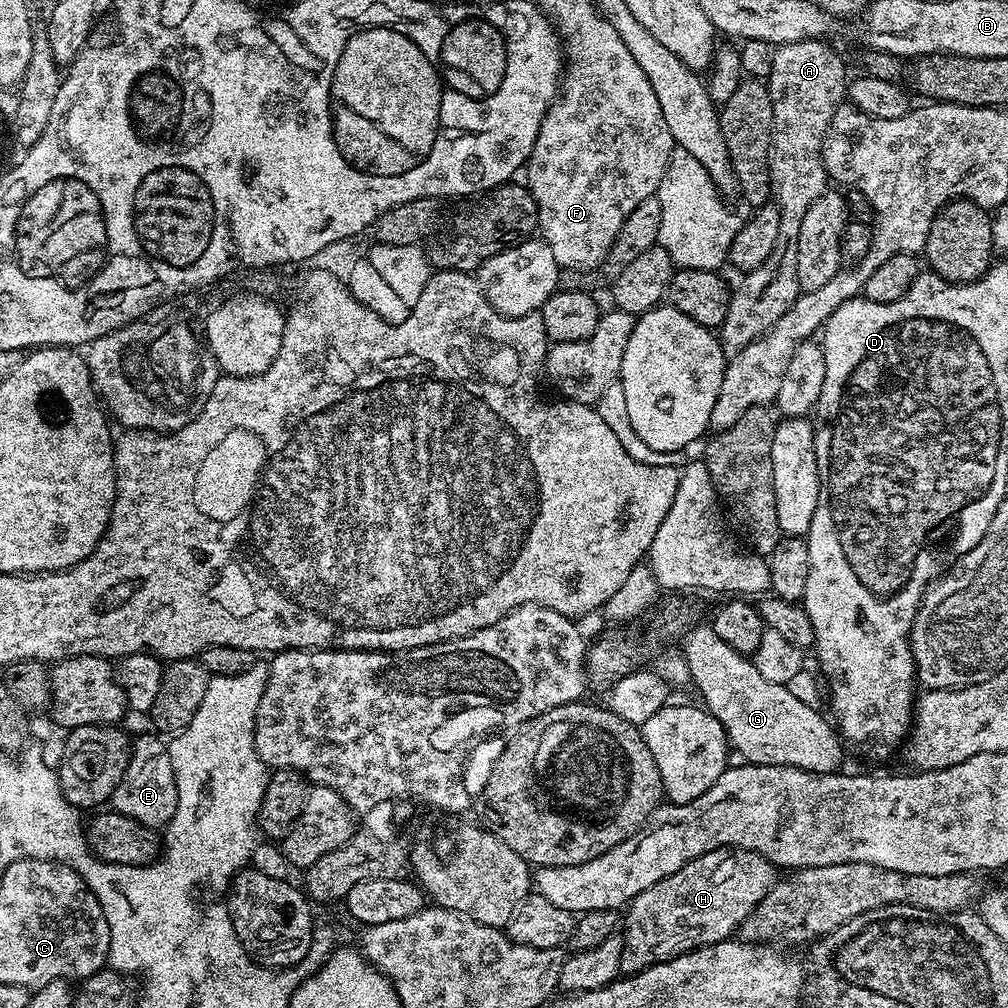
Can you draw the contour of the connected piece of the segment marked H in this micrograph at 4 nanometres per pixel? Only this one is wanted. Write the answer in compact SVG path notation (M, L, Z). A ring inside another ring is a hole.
M719 848L713 852L702 854L698 858L690 860L688 864L682 866L680 870L674 874L667 876L662 882L658 882L654 886L650 886L650 890L639 892L633 899L631 904L627 905L626 913L628 917L623 917L622 920L622 935L624 938L624 949L620 951L620 971L624 974L635 974L646 970L652 964L664 964L668 960L673 960L675 956L681 956L684 952L692 952L695 948L706 948L711 945L717 944L720 940L727 940L737 931L741 920L748 916L755 908L756 903L762 899L764 895L772 888L774 883L774 865L771 860L760 855L759 852L747 852L745 848Z

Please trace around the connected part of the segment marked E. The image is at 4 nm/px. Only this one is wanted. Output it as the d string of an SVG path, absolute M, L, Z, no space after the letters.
M140 740L134 744L135 755L131 757L128 765L128 774L118 782L118 786L113 790L110 797L110 804L115 811L120 812L126 818L134 818L134 822L144 824L153 830L163 829L172 820L172 815L176 809L176 803L180 795L176 789L176 775L172 759L168 757L165 745L159 744L156 740Z

